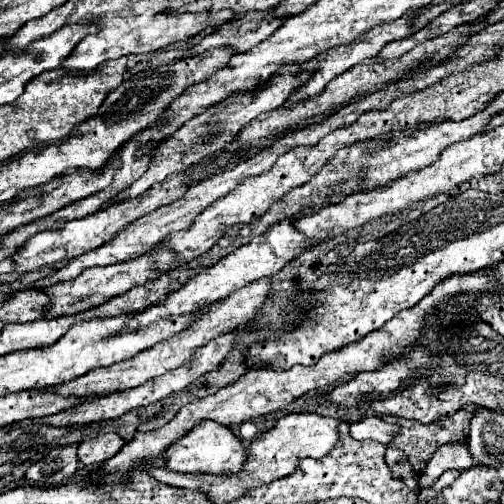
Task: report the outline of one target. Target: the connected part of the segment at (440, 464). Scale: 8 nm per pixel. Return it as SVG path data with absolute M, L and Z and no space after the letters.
M440 446L434 452L434 458L428 462L424 474L418 476L418 484L420 488L428 488L452 466L456 466L456 470L466 470L472 464L474 460L470 458L470 452L466 450L466 446Z

